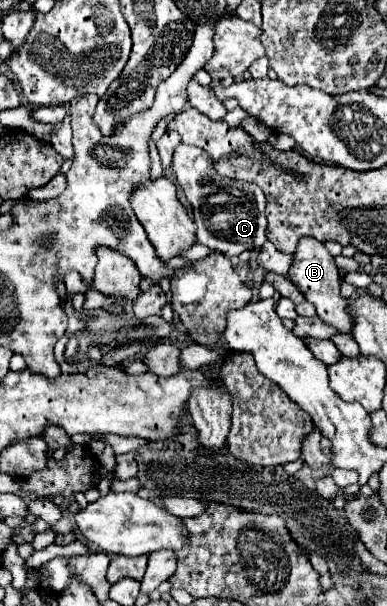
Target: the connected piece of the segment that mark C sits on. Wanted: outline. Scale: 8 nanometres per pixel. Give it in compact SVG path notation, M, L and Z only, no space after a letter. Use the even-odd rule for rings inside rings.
M183 143L173 153L173 171L179 187L185 191L185 197L193 207L197 241L201 245L213 251L221 251L227 257L237 257L239 253L257 249L267 241L265 195L257 185L221 177L213 167L211 157L203 149Z

